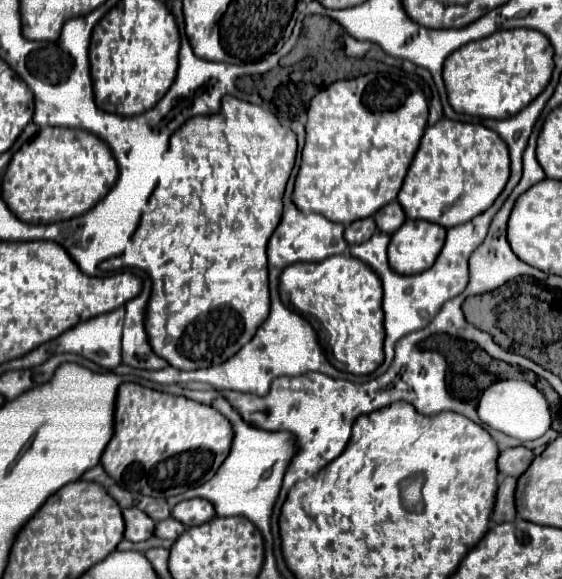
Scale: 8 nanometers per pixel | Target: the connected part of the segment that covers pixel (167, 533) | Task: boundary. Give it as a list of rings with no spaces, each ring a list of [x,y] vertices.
[[[162,520],[156,524],[156,538],[164,538],[164,540],[176,540],[176,536],[180,536],[180,532],[184,532],[184,526],[178,520]]]

